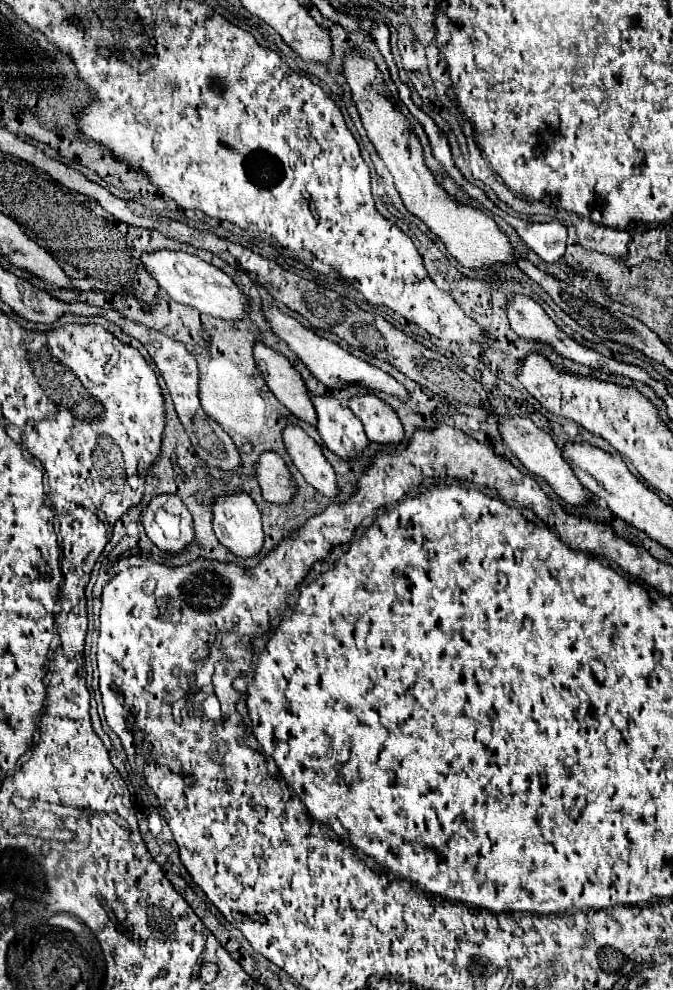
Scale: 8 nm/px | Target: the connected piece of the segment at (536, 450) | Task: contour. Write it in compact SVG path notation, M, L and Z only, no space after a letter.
M498 415L498 431L502 435L502 443L520 459L520 463L534 475L542 477L566 503L570 505L580 505L588 499L592 499L594 495L590 491L586 491L580 481L574 477L570 465L562 459L560 449L554 445L552 437L538 429L528 417L506 417L506 415Z

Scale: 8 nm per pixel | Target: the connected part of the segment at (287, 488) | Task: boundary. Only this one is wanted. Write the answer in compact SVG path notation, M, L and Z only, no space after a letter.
M264 451L260 455L254 477L262 489L262 497L270 503L288 503L290 497L296 493L296 485L290 477L288 467L272 451Z

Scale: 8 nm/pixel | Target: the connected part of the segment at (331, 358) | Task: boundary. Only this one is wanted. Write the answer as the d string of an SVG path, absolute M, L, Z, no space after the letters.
M262 307L262 313L264 313L264 319L270 323L270 329L274 331L274 335L278 335L294 353L296 357L308 367L308 371L318 379L322 381L326 387L346 387L346 385L364 385L364 387L370 387L370 389L378 389L378 391L384 391L388 395L394 395L398 399L406 399L406 389L394 379L390 377L388 373L384 373L382 369L354 357L352 353L348 353L346 349L342 349L340 345L324 339L324 337L318 337L314 331L302 327L296 319L280 313L276 307Z

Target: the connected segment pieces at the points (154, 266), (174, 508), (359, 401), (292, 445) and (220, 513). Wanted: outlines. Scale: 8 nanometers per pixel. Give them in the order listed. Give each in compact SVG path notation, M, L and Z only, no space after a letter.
M160 249L152 253L142 253L140 261L144 269L152 275L152 279L160 285L164 293L168 293L174 301L190 305L198 309L200 313L208 313L212 317L220 319L240 319L244 317L244 311L248 307L246 297L240 293L236 283L218 267L202 261L196 255L188 255L184 251L170 251L170 249Z
M156 495L142 509L140 523L148 539L166 553L180 553L194 541L192 515L176 495Z
M354 395L348 401L348 409L356 413L356 417L364 425L364 433L370 441L378 443L398 443L404 437L402 423L394 409L378 399L376 395Z
M288 425L282 431L282 439L290 459L294 461L296 469L304 475L304 479L322 495L334 497L338 493L334 469L328 465L326 457L322 455L320 445L310 439L298 425Z
M246 491L222 493L220 497L216 497L216 501L212 501L212 527L216 537L220 537L220 543L238 557L252 557L262 547L264 531L262 531L260 511L256 509L252 497Z

